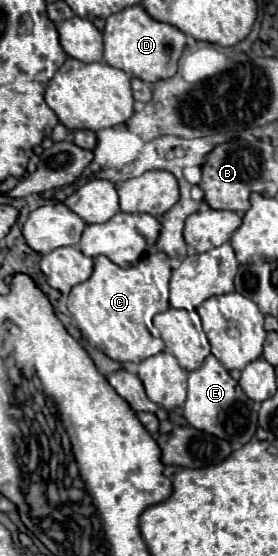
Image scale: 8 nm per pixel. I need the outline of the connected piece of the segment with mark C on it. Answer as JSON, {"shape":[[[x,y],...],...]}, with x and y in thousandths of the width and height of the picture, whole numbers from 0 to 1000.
{"shape":[[[536,455],[522,459],[493,477],[435,484],[428,477],[414,477],[406,469],[392,469],[385,462],[342,462],[342,480],[335,480],[335,495],[270,513],[270,520],[255,520],[248,538],[241,538],[241,552],[248,563],[263,567],[263,574],[277,577],[284,595],[299,599],[299,606],[349,624],[356,631],[371,631],[378,638],[392,638],[406,649],[428,653],[507,653],[529,642],[550,642],[565,635],[586,631],[586,613],[558,610],[536,592],[514,581],[514,567],[536,552],[565,552],[565,559],[601,556],[608,549],[608,502],[615,502],[615,477],[608,477],[608,462],[594,455]]]}

